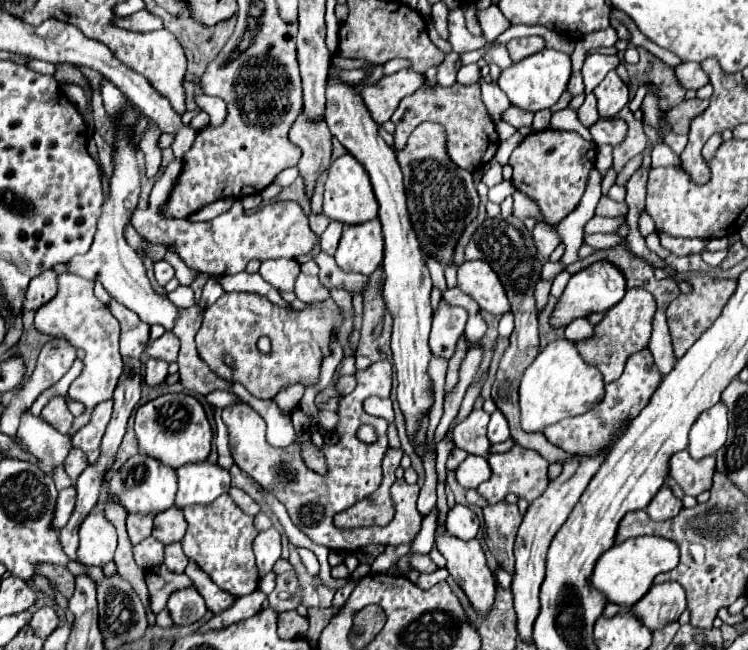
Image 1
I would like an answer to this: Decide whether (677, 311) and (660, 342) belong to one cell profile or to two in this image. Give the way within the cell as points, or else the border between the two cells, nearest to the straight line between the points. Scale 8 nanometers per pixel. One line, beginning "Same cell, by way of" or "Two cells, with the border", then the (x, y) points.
Two cells, with the border (665, 311), (670, 336), (672, 339), (673, 353), (675, 359)

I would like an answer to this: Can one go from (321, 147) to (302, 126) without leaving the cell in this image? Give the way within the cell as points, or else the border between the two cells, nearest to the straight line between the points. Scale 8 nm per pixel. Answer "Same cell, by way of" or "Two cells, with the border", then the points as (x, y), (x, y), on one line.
Same cell, by way of (312, 137)

